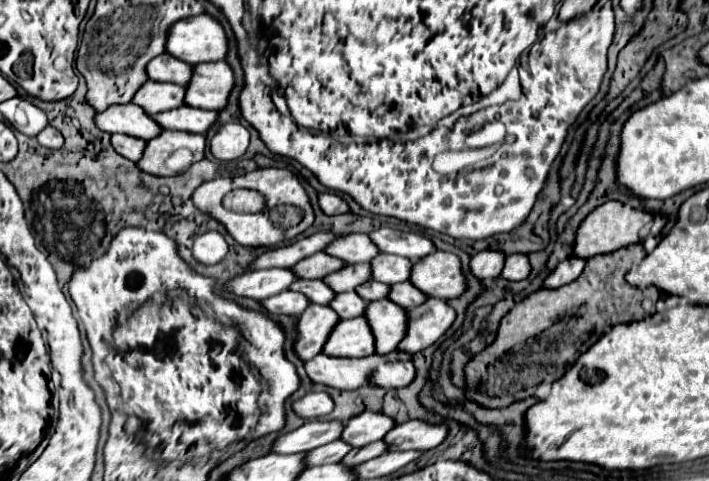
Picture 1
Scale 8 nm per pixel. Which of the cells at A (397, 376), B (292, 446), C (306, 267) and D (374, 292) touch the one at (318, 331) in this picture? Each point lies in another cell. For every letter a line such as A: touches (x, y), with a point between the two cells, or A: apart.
A: apart
B: apart
C: apart
D: apart

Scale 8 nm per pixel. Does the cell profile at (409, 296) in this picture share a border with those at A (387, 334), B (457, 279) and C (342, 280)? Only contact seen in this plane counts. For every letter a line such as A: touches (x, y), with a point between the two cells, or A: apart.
A: touches (395, 303)
B: touches (417, 289)
C: apart

